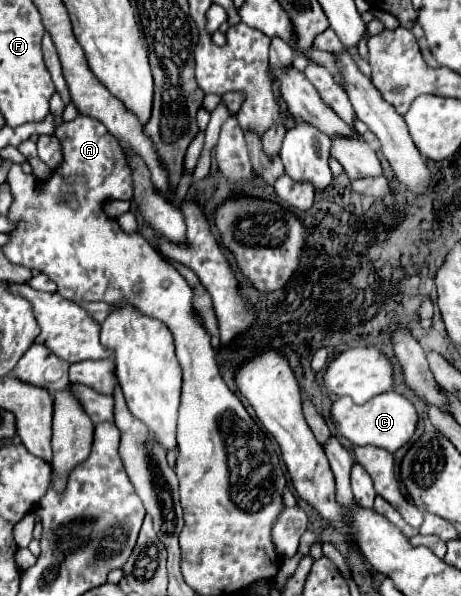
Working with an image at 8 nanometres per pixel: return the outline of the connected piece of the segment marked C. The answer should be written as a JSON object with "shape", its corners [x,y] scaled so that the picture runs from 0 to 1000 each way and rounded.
{"shape":[[[857,656],[826,659],[796,673],[792,680],[770,680],[757,673],[757,666],[735,666],[718,683],[718,703],[731,716],[731,723],[761,743],[761,747],[809,747],[826,750],[844,760],[857,760],[870,753],[900,727],[905,716],[905,690],[887,669]]]}

